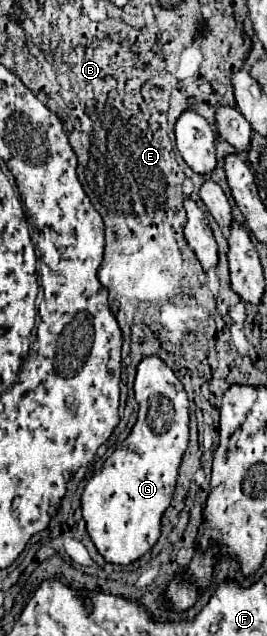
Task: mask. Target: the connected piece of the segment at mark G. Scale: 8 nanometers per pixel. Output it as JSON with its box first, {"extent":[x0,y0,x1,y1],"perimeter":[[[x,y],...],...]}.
{"extent":[81,357,189,565],"perimeter":[[[145,357],[139,363],[137,377],[135,377],[135,399],[139,403],[139,417],[135,427],[131,429],[123,445],[115,449],[111,457],[107,457],[103,469],[89,479],[81,495],[83,519],[87,523],[87,533],[91,541],[95,543],[97,551],[103,555],[107,563],[117,563],[117,565],[129,565],[137,561],[139,557],[149,553],[157,543],[161,535],[161,517],[171,505],[171,497],[177,481],[177,469],[189,443],[187,393],[181,381],[177,379],[177,375],[159,357]]]}

